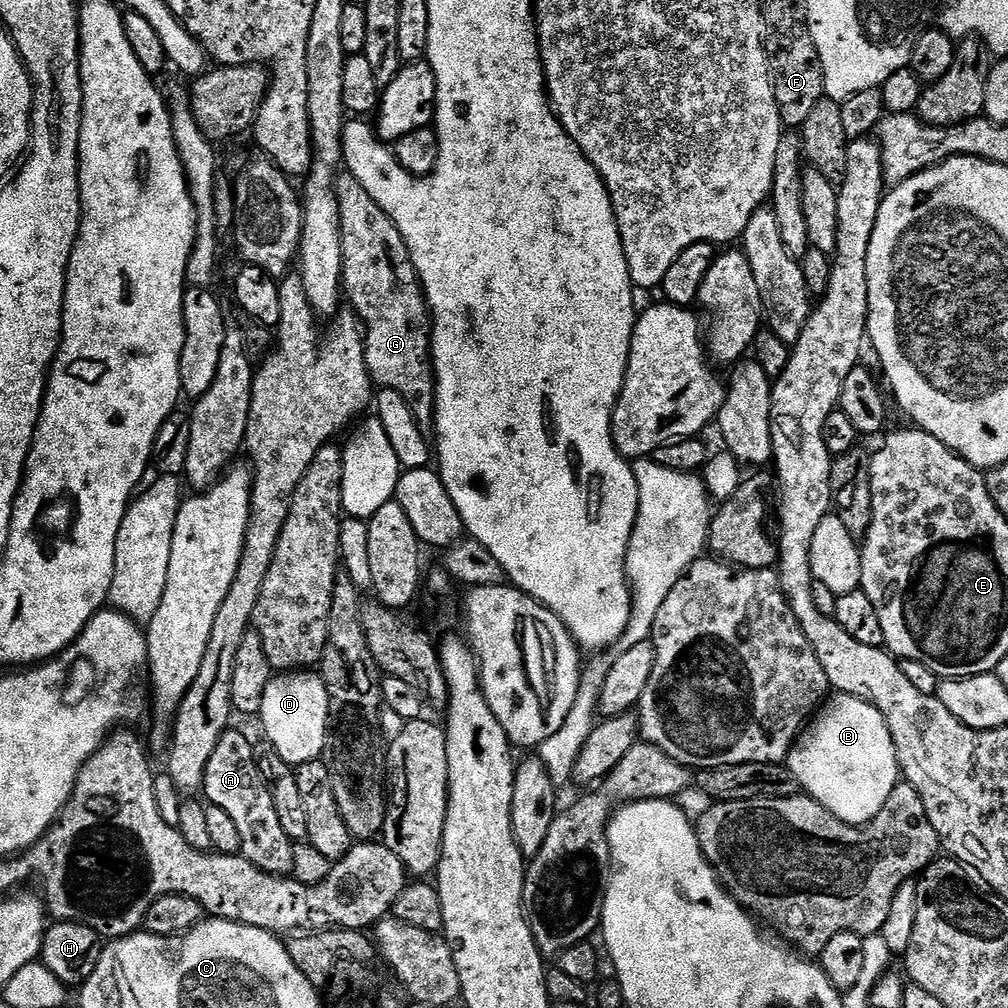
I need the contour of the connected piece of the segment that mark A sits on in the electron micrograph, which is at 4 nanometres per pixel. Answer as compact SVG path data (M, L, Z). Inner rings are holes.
M235 730L226 731L222 734L218 746L214 746L214 755L210 758L209 765L206 766L202 796L208 804L218 806L222 810L226 810L226 814L230 814L230 819L234 821L234 827L238 830L240 839L239 855L254 862L254 866L258 866L258 870L269 872L272 876L288 876L291 873L294 842L288 837L286 830L282 830L278 810L274 810L274 798L270 798L270 790L256 765L256 748L242 733L235 732Z

